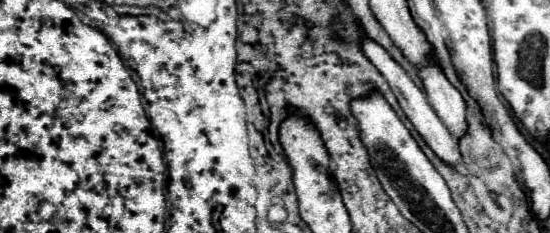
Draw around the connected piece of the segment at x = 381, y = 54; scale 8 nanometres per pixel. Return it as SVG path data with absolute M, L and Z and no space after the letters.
M363 38L363 42L361 42L361 52L363 52L363 54L373 62L373 66L377 66L377 70L385 76L385 80L389 82L389 86L391 86L391 90L393 90L393 94L395 94L399 106L401 106L401 110L403 110L405 116L411 120L411 124L413 124L415 130L421 134L421 138L427 142L427 146L429 146L443 162L455 166L457 160L461 158L461 154L459 154L459 142L447 132L447 128L443 126L443 122L437 118L437 114L433 112L433 108L431 108L429 102L427 102L425 92L421 92L421 88L419 88L419 86L407 76L407 72L389 56L389 52L387 52L383 46L377 46L377 42L373 42L371 38Z

